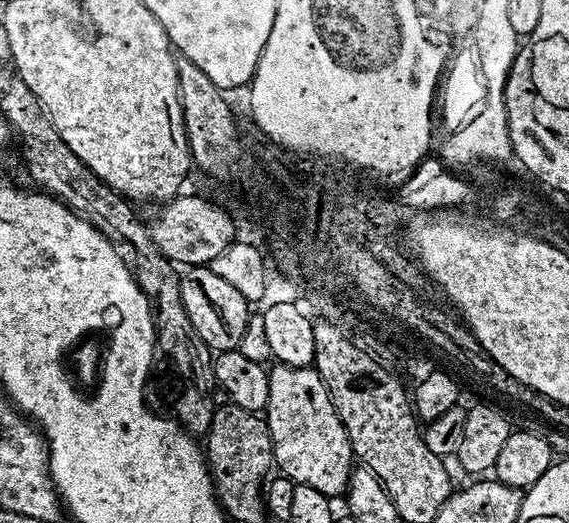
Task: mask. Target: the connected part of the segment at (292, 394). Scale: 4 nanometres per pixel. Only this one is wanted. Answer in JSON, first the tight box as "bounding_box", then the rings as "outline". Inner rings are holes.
{"bounding_box":[264,365,352,496],"outline":[[[275,365],[275,370],[269,371],[270,376],[270,401],[266,404],[264,417],[266,426],[270,429],[270,439],[274,445],[274,461],[277,469],[285,477],[292,479],[295,484],[311,486],[316,492],[327,496],[334,494],[345,495],[350,484],[352,465],[352,451],[350,438],[346,435],[346,429],[342,423],[342,417],[334,402],[330,399],[328,388],[318,371],[310,366],[284,366]]]}

